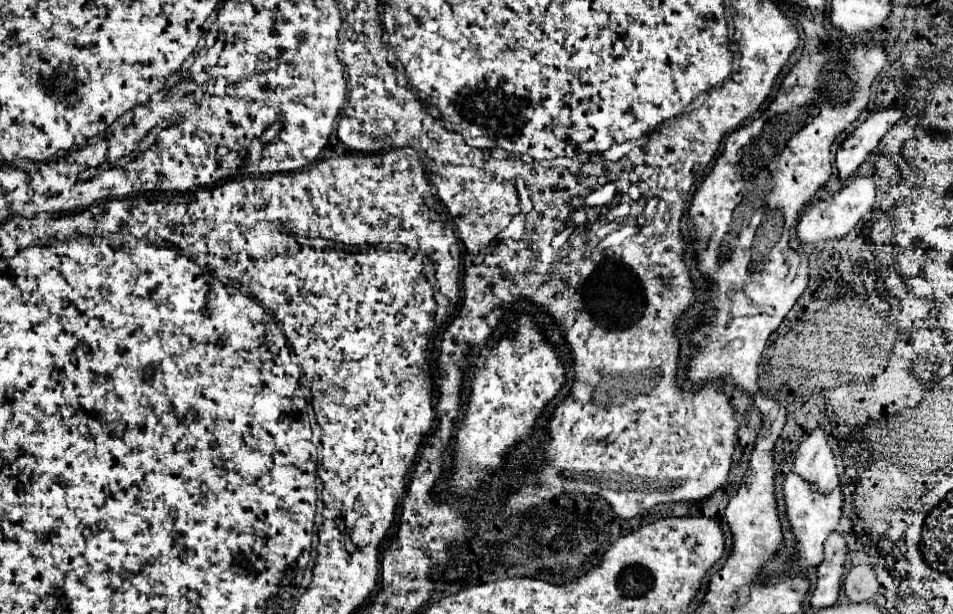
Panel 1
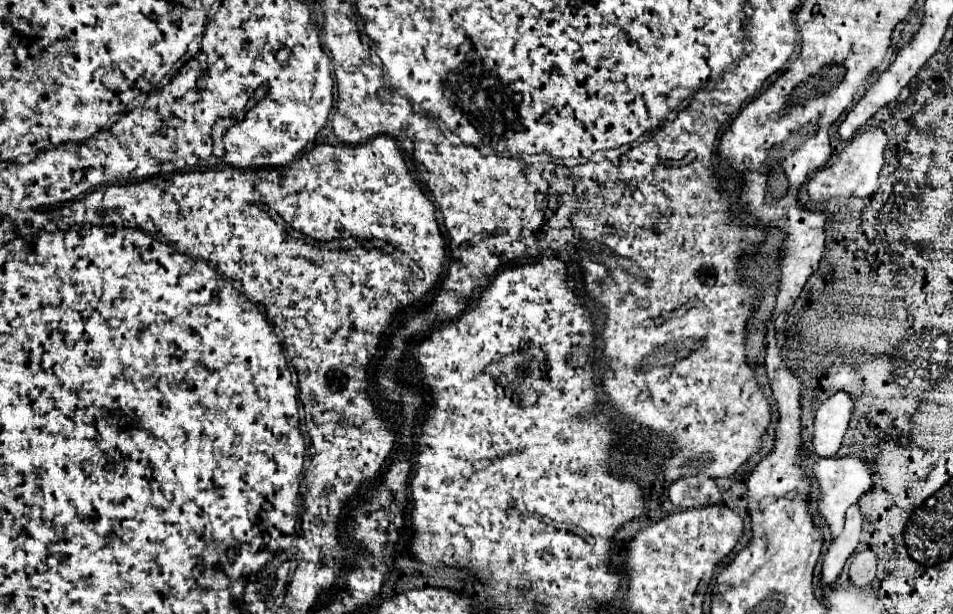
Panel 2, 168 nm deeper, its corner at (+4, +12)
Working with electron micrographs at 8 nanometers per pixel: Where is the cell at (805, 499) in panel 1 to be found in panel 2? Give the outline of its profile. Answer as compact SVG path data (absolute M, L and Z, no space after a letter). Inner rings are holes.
M847 455L847 457L829 457L829 459L815 459L811 467L813 479L817 481L819 487L819 497L815 499L815 507L823 523L827 525L831 537L835 539L841 533L841 525L845 521L845 511L857 503L857 499L871 489L871 475L867 465L857 457L857 455Z

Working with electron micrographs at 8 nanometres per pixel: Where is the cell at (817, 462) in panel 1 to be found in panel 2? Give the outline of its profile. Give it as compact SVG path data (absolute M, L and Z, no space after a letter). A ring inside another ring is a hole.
M843 391L827 397L817 407L813 419L813 437L811 437L815 455L833 457L839 451L851 411L853 411L853 403Z

